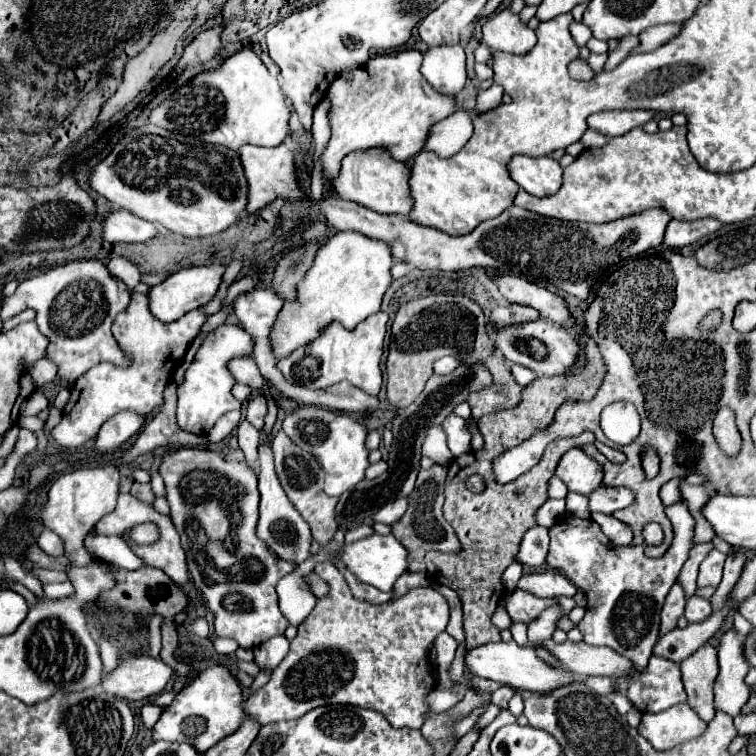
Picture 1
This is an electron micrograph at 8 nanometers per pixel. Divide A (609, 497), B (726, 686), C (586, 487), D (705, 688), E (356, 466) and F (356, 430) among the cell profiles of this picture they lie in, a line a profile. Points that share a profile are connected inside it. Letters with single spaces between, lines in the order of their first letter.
A
B
C
D
E F

